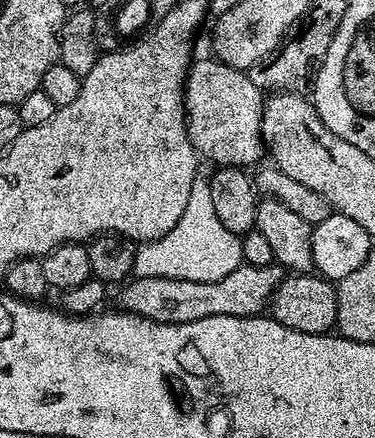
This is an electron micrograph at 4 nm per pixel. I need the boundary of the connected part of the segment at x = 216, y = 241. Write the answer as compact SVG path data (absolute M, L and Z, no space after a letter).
M199 177L191 185L191 197L187 197L187 209L183 209L179 225L175 225L171 233L136 248L132 274L139 279L171 277L183 281L215 281L217 276L227 274L231 265L241 262L241 239L215 217L211 185L208 178Z

